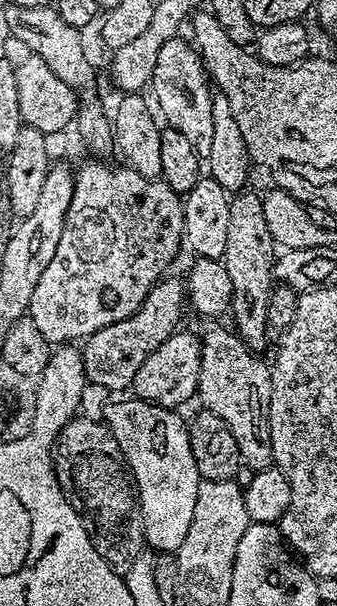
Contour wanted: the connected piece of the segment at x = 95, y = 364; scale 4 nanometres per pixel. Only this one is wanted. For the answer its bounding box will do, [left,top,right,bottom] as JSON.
[82,276,186,390]

